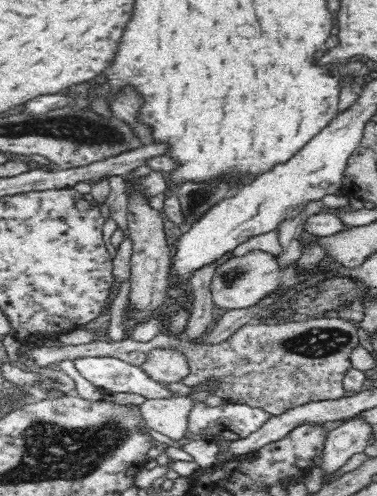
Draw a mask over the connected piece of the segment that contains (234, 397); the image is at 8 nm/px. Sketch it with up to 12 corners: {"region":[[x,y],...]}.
{"region":[[351,320],[253,321],[217,345],[161,332],[30,347],[43,368],[83,357],[140,367],[185,355],[194,387],[276,416],[345,396]]}

